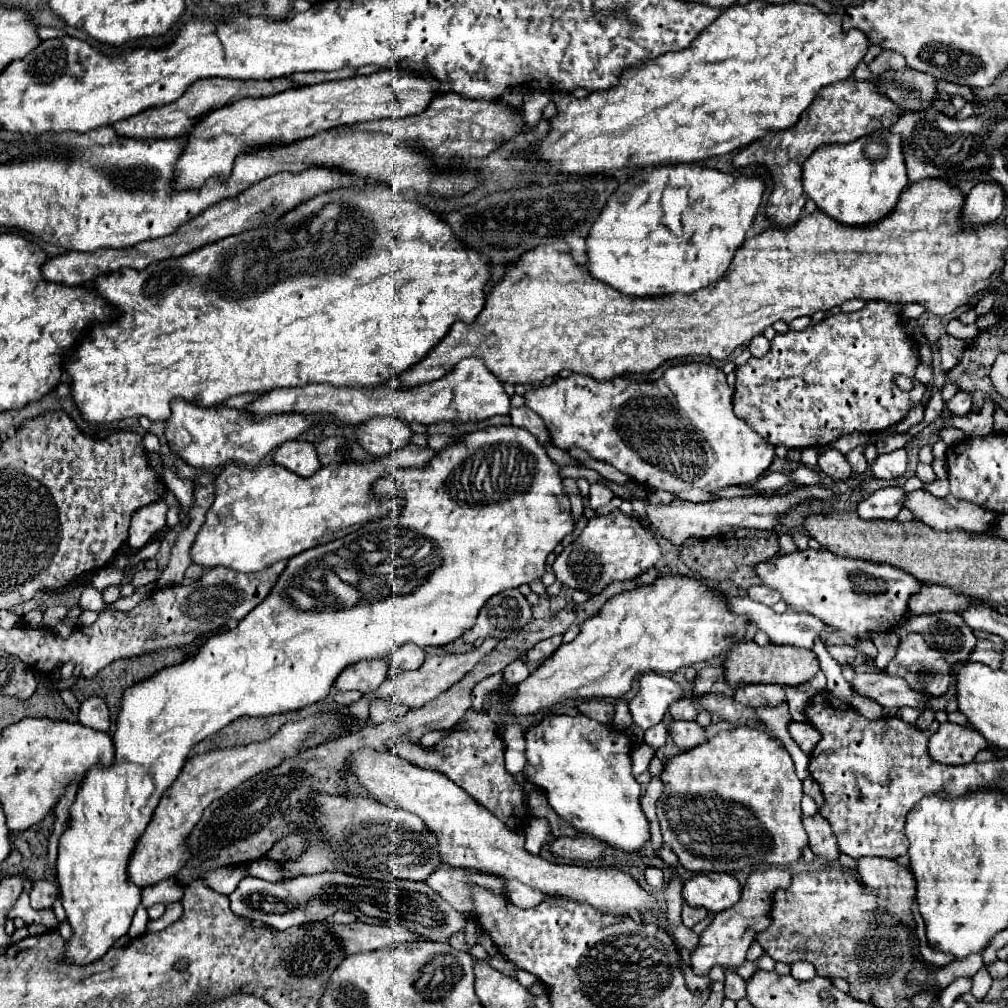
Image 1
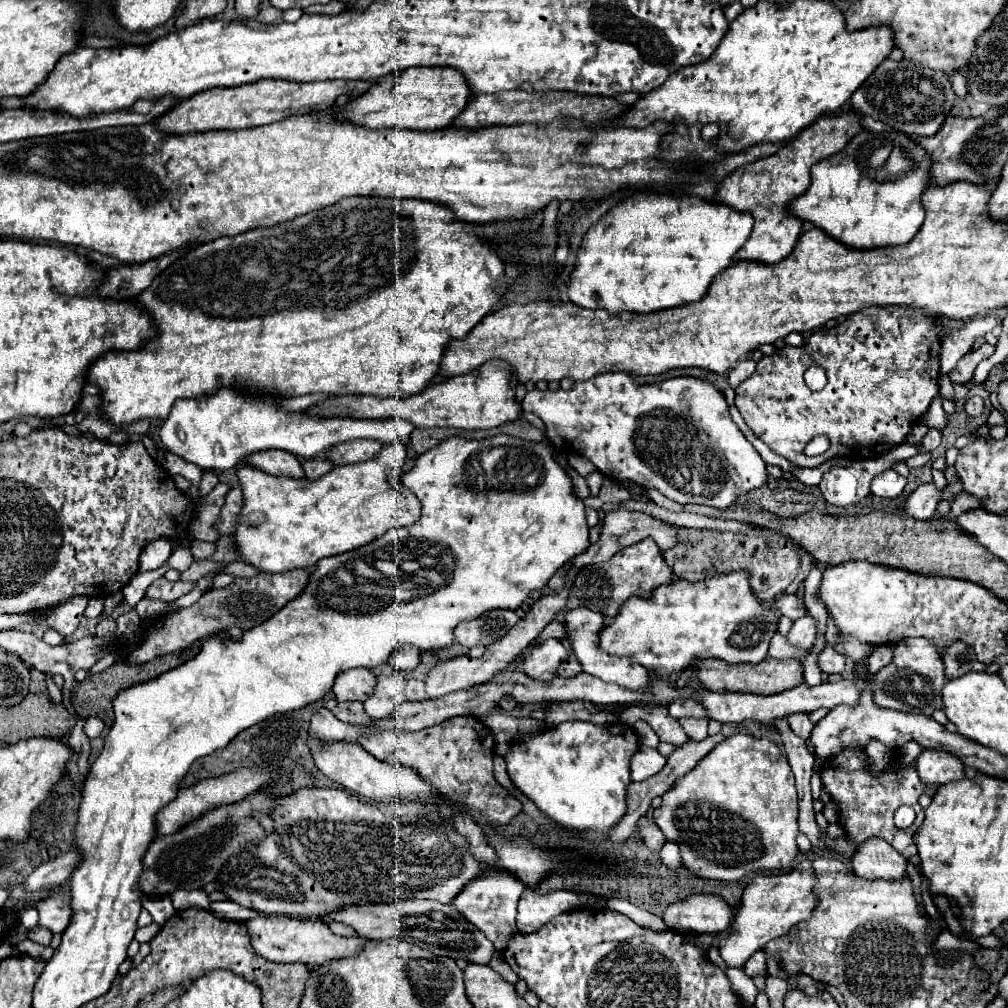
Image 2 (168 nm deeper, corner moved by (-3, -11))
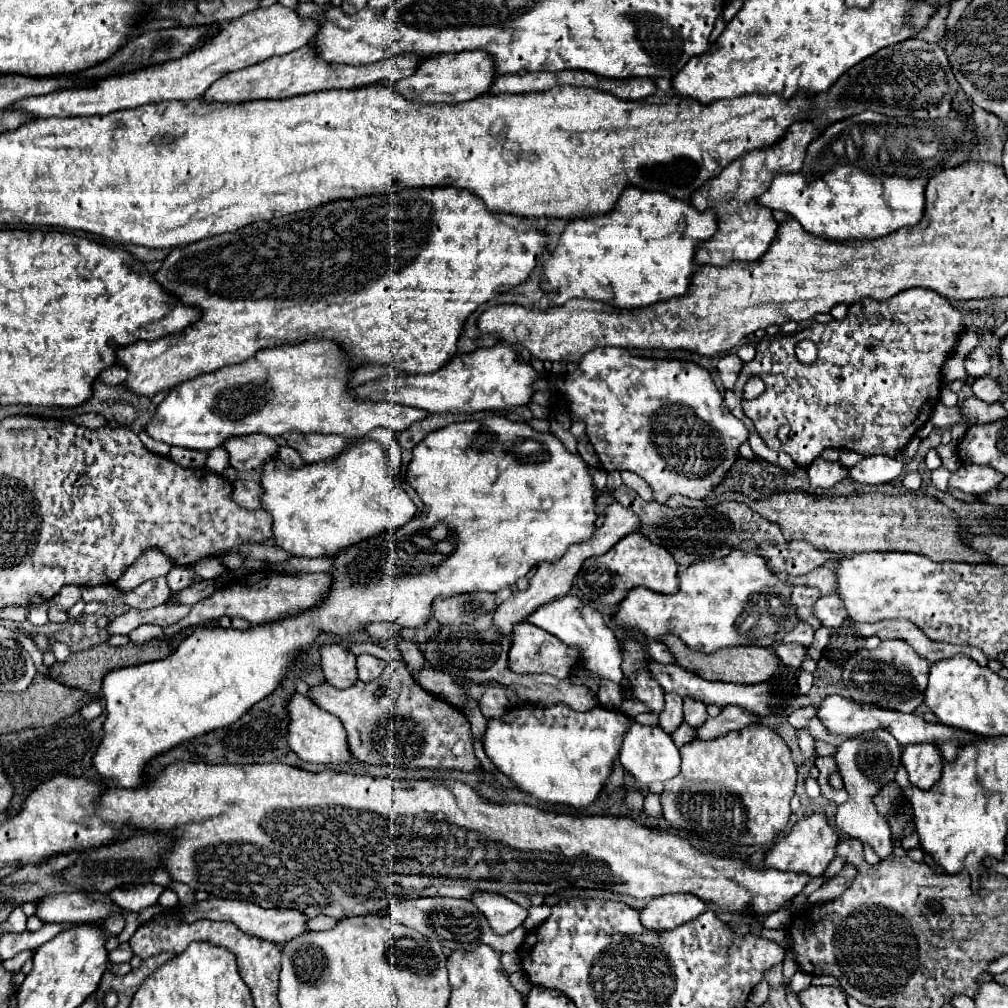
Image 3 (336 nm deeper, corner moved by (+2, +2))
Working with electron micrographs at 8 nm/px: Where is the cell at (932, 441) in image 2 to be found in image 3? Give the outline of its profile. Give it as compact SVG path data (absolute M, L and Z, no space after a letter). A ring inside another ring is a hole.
M936 405L932 415L930 415L930 423L934 427L946 427L950 429L954 423L960 421L960 413L958 407L944 407L944 405Z

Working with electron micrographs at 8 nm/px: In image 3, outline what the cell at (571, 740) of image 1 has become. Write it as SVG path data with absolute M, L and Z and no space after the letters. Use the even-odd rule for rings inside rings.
M562 703L552 707L522 705L522 707L512 707L506 715L498 719L488 719L484 749L486 755L492 759L492 763L532 797L544 803L560 803L574 809L586 809L590 803L594 803L594 799L598 799L598 795L606 787L606 781L612 775L614 759L618 755L622 737L628 727L630 719L622 711L606 709L602 705L584 713L572 711L568 705Z

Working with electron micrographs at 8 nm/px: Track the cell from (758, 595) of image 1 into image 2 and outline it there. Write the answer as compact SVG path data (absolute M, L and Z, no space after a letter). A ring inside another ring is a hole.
M783 594L783 596L779 596L779 598L775 600L775 608L777 608L783 616L789 616L789 618L793 618L793 620L797 620L797 618L801 618L801 616L807 614L807 608L805 608L803 600L797 598L797 596L787 596L787 594Z

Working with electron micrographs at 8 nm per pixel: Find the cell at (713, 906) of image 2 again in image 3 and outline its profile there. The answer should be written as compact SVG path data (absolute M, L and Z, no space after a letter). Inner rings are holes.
M672 893L654 897L642 909L642 925L652 931L668 931L682 923L688 923L706 911L706 903L688 893Z

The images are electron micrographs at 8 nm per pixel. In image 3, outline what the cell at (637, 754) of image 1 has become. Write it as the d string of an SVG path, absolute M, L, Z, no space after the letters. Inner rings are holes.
M632 723L628 733L624 735L624 741L620 747L620 763L642 785L650 785L654 781L668 781L676 777L680 771L680 755L670 735L660 727L642 727L638 723Z

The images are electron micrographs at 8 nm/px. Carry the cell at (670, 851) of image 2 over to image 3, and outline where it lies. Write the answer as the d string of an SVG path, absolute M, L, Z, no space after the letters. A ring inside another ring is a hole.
M654 793L646 795L646 799L644 799L644 813L648 817L654 817L654 819L660 817L660 797L658 795L654 795Z

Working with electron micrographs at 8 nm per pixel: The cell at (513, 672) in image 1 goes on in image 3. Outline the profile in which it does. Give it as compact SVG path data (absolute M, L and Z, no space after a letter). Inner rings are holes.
M502 685L490 687L480 699L480 709L486 717L500 717L502 713L506 713L510 709L510 703L504 687Z

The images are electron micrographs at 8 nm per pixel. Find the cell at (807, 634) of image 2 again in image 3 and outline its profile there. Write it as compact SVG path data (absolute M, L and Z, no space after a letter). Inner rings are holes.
M836 593L820 597L814 603L812 613L824 627L838 627L846 617L846 609L844 609L844 605Z

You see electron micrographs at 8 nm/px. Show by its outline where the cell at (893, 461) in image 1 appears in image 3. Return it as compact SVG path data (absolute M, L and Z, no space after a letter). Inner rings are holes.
M876 455L876 457L866 457L862 463L854 465L850 469L850 477L864 485L882 485L898 479L902 469L904 463L898 457Z

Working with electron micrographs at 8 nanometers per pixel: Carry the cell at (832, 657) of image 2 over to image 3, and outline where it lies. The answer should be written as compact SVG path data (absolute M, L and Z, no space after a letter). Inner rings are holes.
M778 643L778 645L774 645L774 653L780 657L780 661L784 665L790 665L800 671L800 665L806 659L808 649L800 643Z

